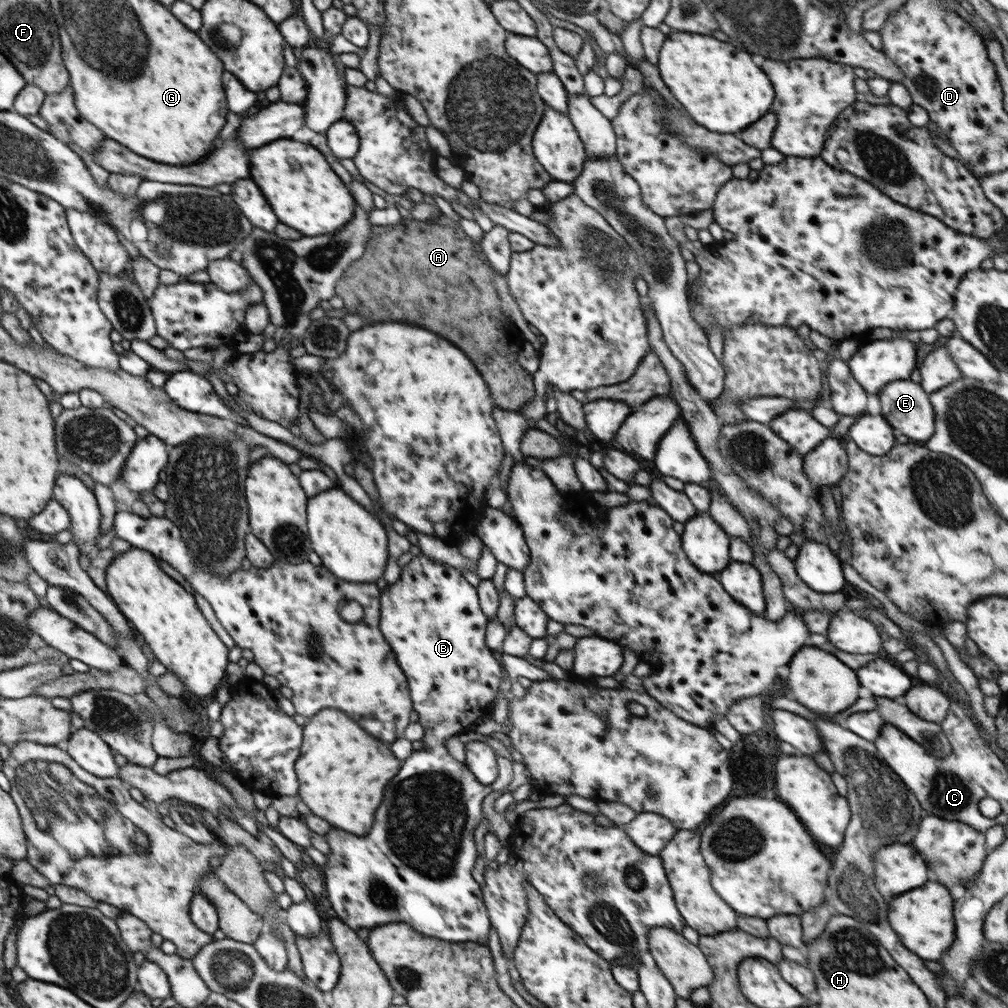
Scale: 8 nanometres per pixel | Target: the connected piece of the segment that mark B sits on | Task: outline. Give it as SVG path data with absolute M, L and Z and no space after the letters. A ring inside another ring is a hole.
M420 554L410 560L401 568L401 575L394 584L387 584L385 589L381 591L380 595L380 618L379 629L382 631L383 637L389 642L393 648L393 653L396 655L396 662L404 671L409 686L409 693L413 704L413 709L419 714L418 722L424 727L425 735L423 742L424 749L414 750L410 758L404 760L404 766L398 772L398 780L390 780L390 784L386 786L386 794L382 800L382 806L376 812L376 822L370 830L368 836L355 836L341 830L333 828L326 834L326 843L330 845L330 852L327 854L327 862L319 871L323 875L325 892L328 900L332 904L332 910L336 912L336 916L344 921L350 928L360 930L361 928L374 928L379 924L388 924L389 922L404 922L415 928L420 934L424 936L434 936L446 942L468 942L472 941L478 944L487 946L489 944L489 932L491 931L491 922L489 921L488 912L483 902L483 894L481 886L472 877L472 870L474 870L474 863L476 862L476 842L474 841L474 833L476 827L480 824L482 814L484 811L484 804L486 803L486 796L492 793L490 786L480 784L473 774L467 768L466 764L454 759L447 751L445 742L451 736L459 735L482 718L487 717L488 705L495 700L499 692L500 683L502 681L502 668L498 660L494 658L493 650L485 643L485 632L487 629L488 617L482 612L479 605L479 598L477 595L477 588L470 585L460 571L456 568L436 564L430 560L426 555ZM412 796L418 804L418 814L420 818L412 818Z

